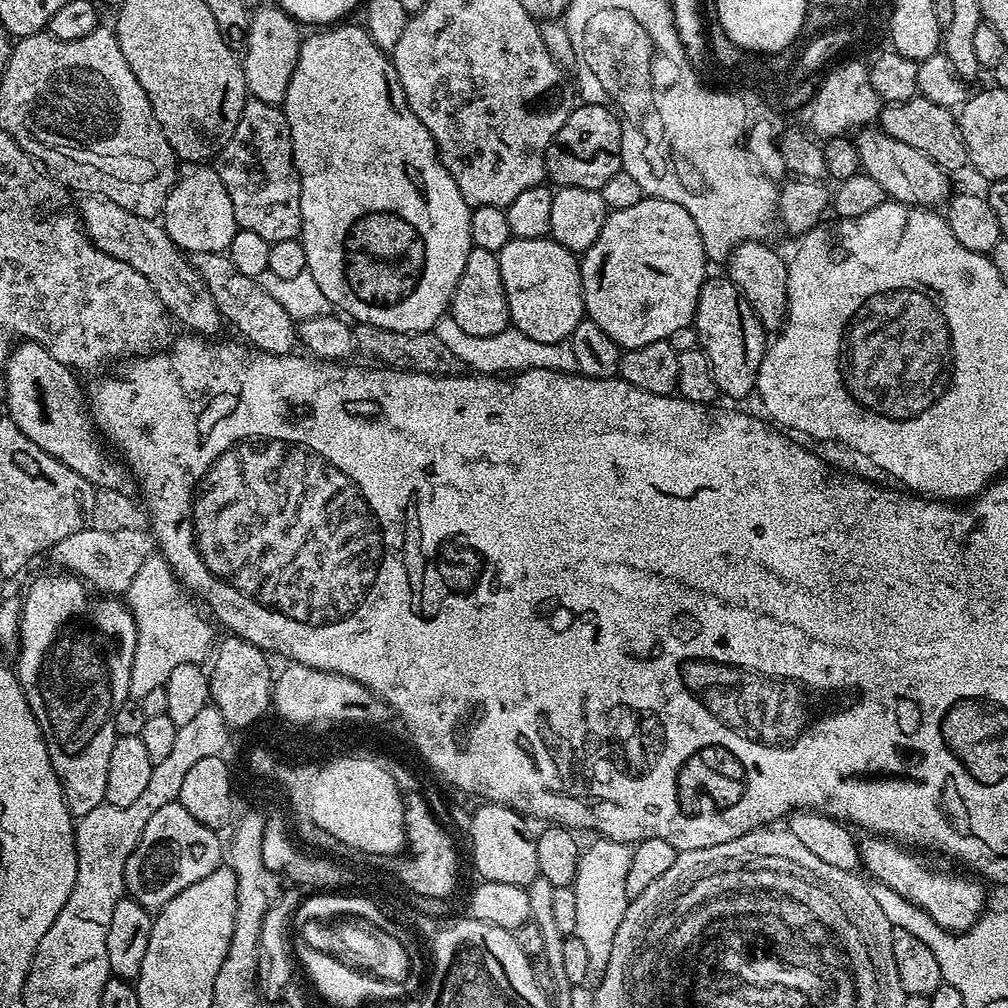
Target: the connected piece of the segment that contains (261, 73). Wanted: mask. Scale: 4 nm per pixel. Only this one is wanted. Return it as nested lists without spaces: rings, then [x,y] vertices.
[[[261,6],[251,13],[248,43],[242,52],[244,81],[251,99],[283,105],[290,78],[296,69],[302,43],[301,25],[277,6]]]

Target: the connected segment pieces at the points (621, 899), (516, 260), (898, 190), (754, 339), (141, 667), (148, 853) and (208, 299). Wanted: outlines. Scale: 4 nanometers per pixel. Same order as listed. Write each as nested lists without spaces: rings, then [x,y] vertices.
[[[596,838],[589,848],[580,853],[578,874],[574,885],[574,911],[578,914],[575,935],[586,950],[586,959],[590,961],[590,973],[600,978],[610,961],[610,950],[614,950],[614,938],[618,934],[618,926],[622,926],[622,914],[626,914],[630,897],[626,894],[626,874],[630,871],[630,858],[633,845]]]
[[[513,238],[506,242],[506,246],[502,246],[498,255],[511,327],[526,334],[526,338],[534,338],[534,342],[558,342],[569,339],[574,326],[578,326],[578,322],[586,316],[580,260],[577,253],[571,252],[566,246],[551,238],[522,238],[521,240]]]
[[[868,126],[857,131],[854,145],[860,158],[859,167],[863,175],[874,178],[874,182],[882,186],[885,197],[891,198],[895,203],[932,210],[949,199],[949,173],[938,167],[930,158],[926,158],[922,150],[914,150],[914,146],[906,146],[906,142],[890,138],[890,134],[880,131],[876,126]]]
[[[709,275],[698,294],[698,306],[696,307],[696,319],[694,327],[698,338],[699,347],[708,355],[708,361],[714,374],[714,382],[721,393],[728,396],[752,396],[756,390],[758,378],[758,366],[762,366],[762,358],[766,355],[770,340],[767,340],[766,329],[756,316],[750,302],[739,292],[738,286],[728,280],[727,275]]]
[[[149,555],[135,578],[126,585],[126,592],[128,610],[136,623],[136,649],[128,691],[133,697],[141,698],[151,689],[164,686],[178,666],[203,665],[213,647],[212,628],[204,621],[205,613],[196,609],[197,601],[176,579],[175,572],[163,555]]]
[[[180,803],[167,804],[162,810],[150,814],[150,822],[140,835],[136,849],[130,854],[124,871],[124,886],[127,895],[137,900],[144,908],[159,910],[182,890],[202,882],[222,864],[222,844],[217,829],[202,826]]]
[[[95,194],[84,198],[81,203],[84,205],[84,215],[92,223],[93,236],[99,241],[98,250],[134,266],[134,270],[145,276],[171,317],[173,315],[188,326],[189,331],[202,336],[211,336],[223,326],[224,319],[213,295],[200,281],[200,275],[193,270],[191,259],[168,237],[163,223],[147,216],[130,214],[130,210],[122,210],[118,202],[105,200]]]

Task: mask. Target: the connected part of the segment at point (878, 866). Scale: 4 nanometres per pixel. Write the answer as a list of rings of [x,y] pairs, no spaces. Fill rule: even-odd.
[[[875,834],[864,839],[868,840],[861,839],[858,844],[862,868],[873,876],[871,879],[875,883],[885,884],[923,912],[928,912],[930,918],[934,918],[934,922],[947,932],[965,932],[980,919],[986,905],[983,888],[985,885],[979,879],[969,878],[967,875],[955,876],[952,872],[939,872],[938,869],[931,868],[926,861],[919,860],[915,851],[891,839]]]

